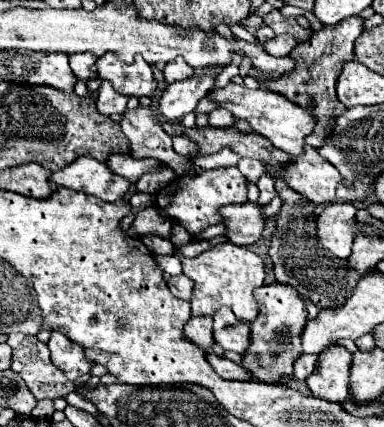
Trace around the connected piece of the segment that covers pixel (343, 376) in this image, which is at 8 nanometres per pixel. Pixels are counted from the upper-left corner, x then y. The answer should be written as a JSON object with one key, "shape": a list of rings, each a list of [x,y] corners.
{"shape":[[[327,347],[319,353],[315,371],[307,377],[307,387],[317,399],[343,403],[349,395],[351,353],[343,347]]]}

